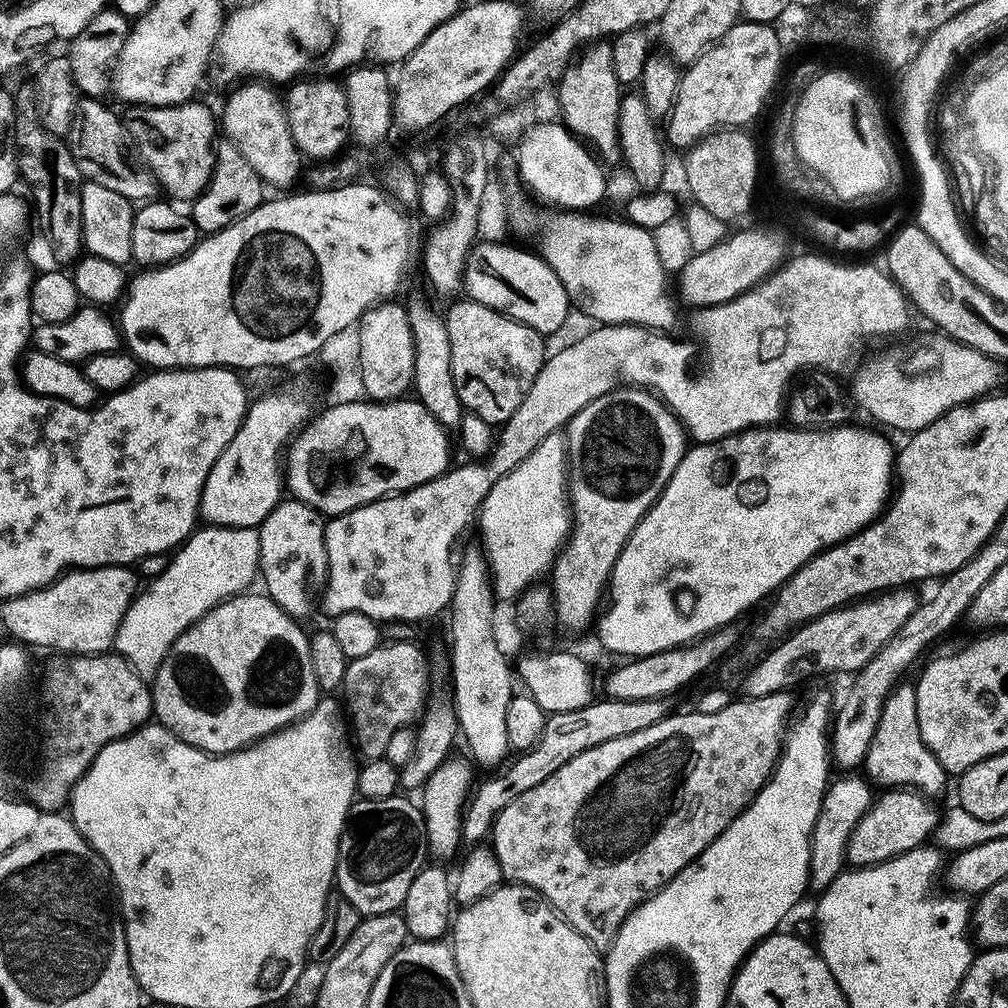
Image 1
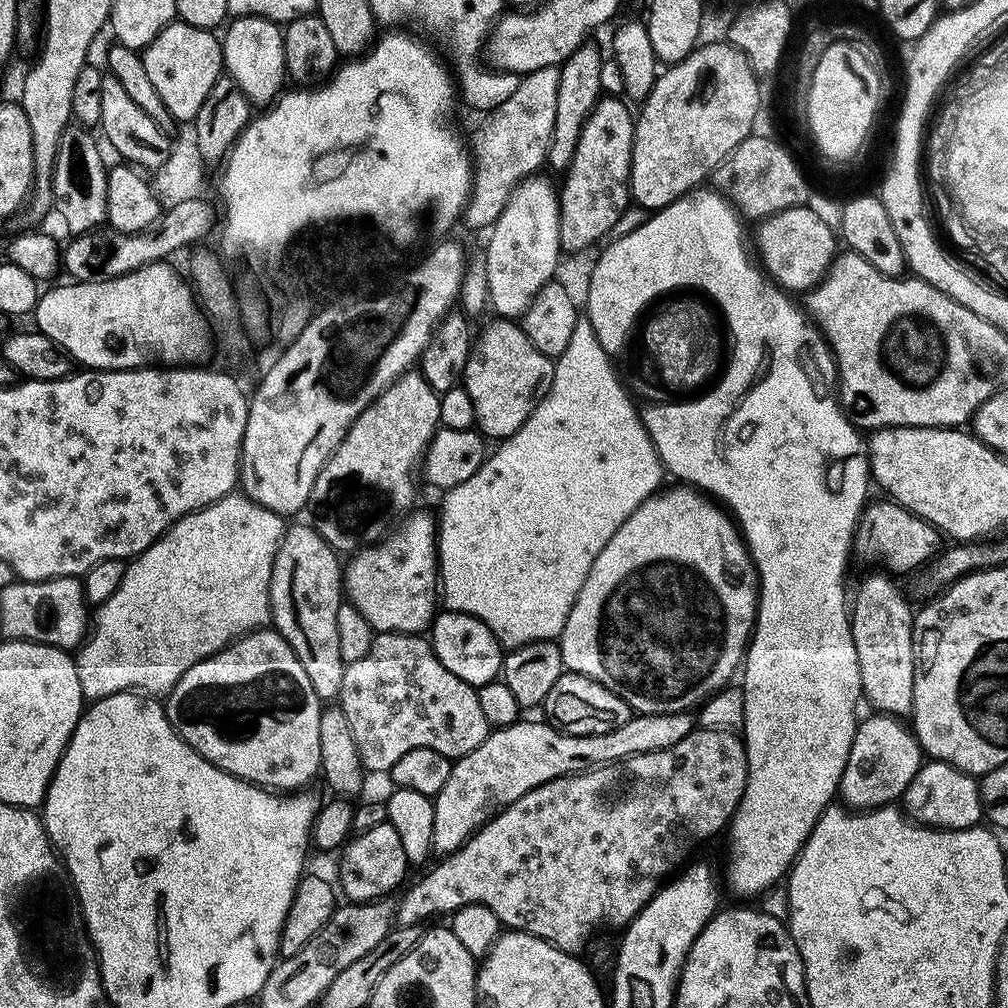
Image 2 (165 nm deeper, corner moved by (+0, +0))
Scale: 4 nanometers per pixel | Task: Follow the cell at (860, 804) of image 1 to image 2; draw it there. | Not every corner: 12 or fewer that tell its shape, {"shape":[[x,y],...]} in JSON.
{"shape":[[903,719],[856,729],[839,799],[871,812],[903,801],[925,763]]}

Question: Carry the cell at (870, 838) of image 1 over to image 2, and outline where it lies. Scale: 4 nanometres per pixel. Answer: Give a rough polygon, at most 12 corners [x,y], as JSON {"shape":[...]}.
{"shape":[[925,763],[902,804],[915,823],[968,832],[985,819],[977,777]]}

